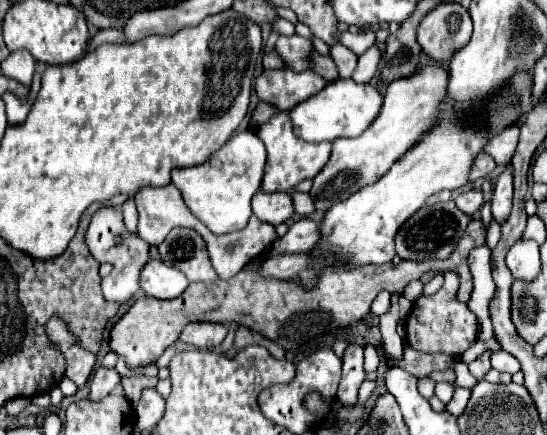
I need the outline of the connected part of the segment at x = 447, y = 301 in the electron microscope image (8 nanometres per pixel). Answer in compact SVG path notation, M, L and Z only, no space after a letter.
M445 272L445 284L441 290L437 290L431 296L421 296L413 304L413 316L417 318L419 324L405 324L405 338L407 344L419 352L427 354L447 354L447 356L463 356L465 350L477 340L477 324L473 312L457 300L457 288L459 288L459 278L455 272Z

